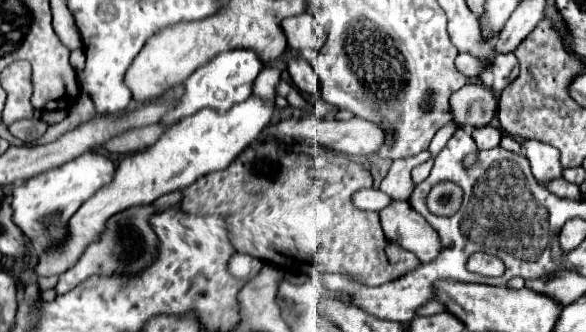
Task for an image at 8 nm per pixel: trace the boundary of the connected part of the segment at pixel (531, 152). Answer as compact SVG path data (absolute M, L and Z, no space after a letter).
M524 141L522 147L526 149L526 157L530 161L534 177L542 185L548 185L554 179L562 179L562 163L556 147L540 141Z

